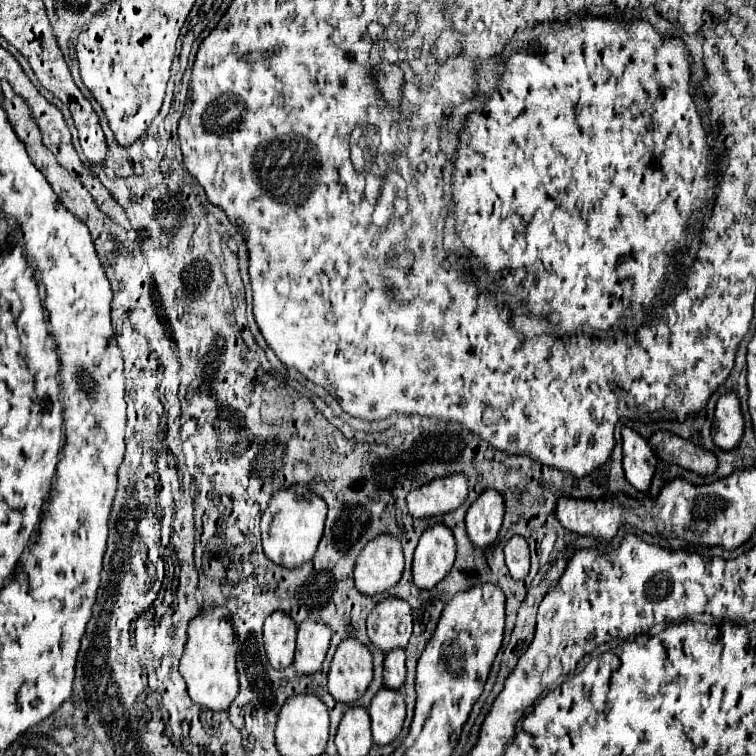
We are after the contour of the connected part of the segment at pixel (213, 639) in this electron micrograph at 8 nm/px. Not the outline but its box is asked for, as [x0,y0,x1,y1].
[179,607,239,711]

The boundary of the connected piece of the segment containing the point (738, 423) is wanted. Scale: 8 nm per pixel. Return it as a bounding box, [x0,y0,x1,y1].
[713,393,745,451]

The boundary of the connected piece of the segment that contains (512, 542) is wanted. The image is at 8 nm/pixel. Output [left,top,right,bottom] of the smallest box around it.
[505,535,529,579]

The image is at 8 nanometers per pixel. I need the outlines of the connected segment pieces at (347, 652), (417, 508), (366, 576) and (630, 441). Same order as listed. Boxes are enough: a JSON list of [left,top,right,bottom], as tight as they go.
[[327,639,373,705],[407,475,467,519],[355,535,403,597],[621,427,657,493]]

